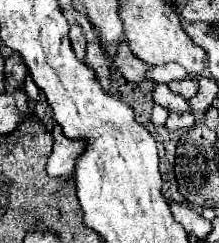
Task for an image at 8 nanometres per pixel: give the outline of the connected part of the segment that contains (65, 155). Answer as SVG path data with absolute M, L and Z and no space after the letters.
M55 124L53 128L53 152L47 162L47 174L53 178L71 178L75 160L83 152L85 142L75 142L63 136L61 126Z

